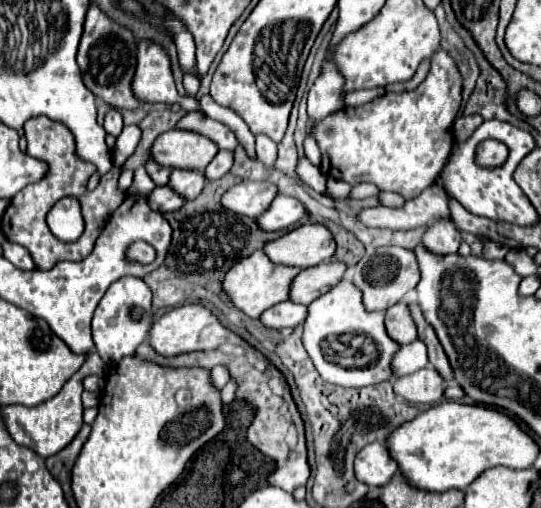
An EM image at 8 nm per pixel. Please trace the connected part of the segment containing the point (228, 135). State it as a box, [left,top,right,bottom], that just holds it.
[176,112,238,150]

